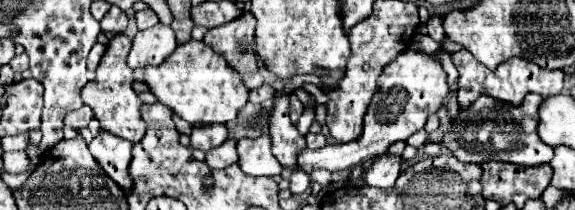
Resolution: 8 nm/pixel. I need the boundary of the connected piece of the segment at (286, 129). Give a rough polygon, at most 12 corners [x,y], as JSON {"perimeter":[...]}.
{"perimeter":[[290,94],[272,98],[272,154],[296,170],[304,136],[290,120]]}

